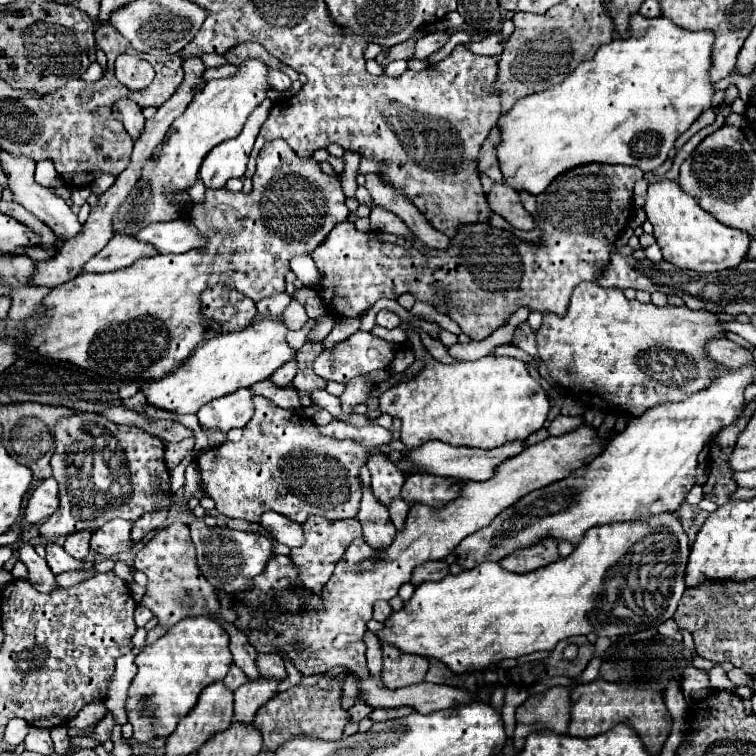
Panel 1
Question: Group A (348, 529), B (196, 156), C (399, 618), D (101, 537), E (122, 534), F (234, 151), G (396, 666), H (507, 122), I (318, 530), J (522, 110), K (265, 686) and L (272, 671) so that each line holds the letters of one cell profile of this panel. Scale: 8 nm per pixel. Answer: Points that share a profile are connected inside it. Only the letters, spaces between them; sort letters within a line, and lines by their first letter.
A I
B
C
D E
F
G
H J
K
L

